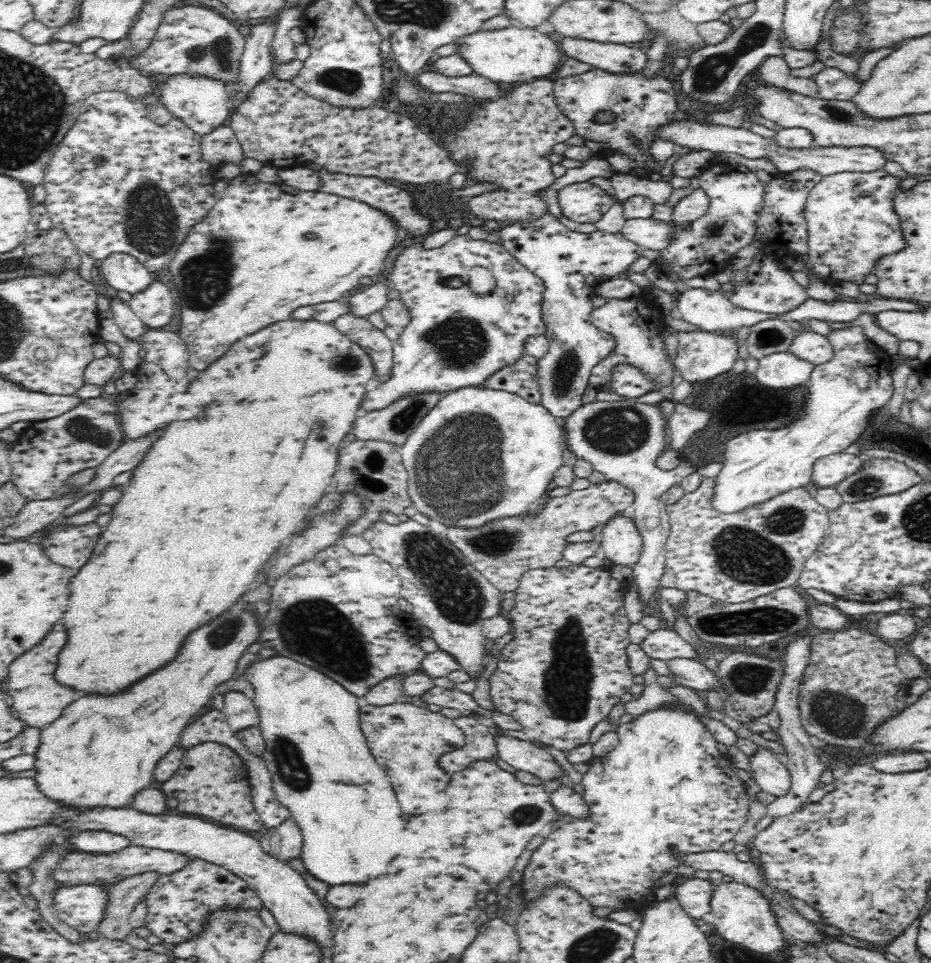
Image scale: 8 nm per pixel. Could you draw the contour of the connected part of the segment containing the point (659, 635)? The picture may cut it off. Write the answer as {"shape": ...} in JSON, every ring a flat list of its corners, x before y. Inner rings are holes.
{"shape":[[659,628,650,632,641,642,641,648,649,658,658,658,666,662,675,658,699,661,695,648,674,630]]}

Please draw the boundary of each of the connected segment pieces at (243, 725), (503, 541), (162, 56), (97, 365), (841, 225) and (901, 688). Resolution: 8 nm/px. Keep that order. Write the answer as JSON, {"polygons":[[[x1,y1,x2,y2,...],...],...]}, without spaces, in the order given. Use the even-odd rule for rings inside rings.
{"polygons":[[[228,692,224,694,224,703,222,712,234,733,240,733,250,726,259,724,259,715,253,700,247,698,244,693]],[[613,480,592,484,584,490,572,490,562,497,552,497,539,513,500,517,479,527,448,526,446,538,501,593,515,591,520,577,527,570,551,567,563,558,566,538,574,532,602,527,615,514,620,514,634,502,635,494]],[[184,5,174,6,164,13,163,21,158,25,156,34,149,42,148,48,139,55,132,57,129,63,132,68,146,74,193,74,193,76,207,76,214,80,221,80,228,85,236,80,245,47,244,27,217,14,212,8]],[[105,342,108,354,103,358,94,358,84,370,84,384,97,384,101,388,120,373,121,347,116,342]],[[884,168,868,171,844,171,823,177,817,182,812,190,807,192,804,217,808,226,807,245,808,253,804,257,811,274,829,284,836,284,842,281,854,282,862,286,866,282,866,276,875,272,878,260,888,257,894,252,901,252,908,243,902,234,901,219,895,212,896,195,900,190,902,179,890,175]],[[858,629,821,630,819,634,812,636,810,660,799,689,800,718,806,733,824,745,868,748,868,736,884,720,896,716,906,706,904,700,909,696,911,680,896,665,896,657,896,650,873,630,869,633]]]}

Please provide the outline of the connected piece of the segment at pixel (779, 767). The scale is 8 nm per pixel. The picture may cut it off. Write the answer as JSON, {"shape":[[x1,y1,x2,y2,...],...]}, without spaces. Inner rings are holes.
{"shape":[[759,747,754,755,749,756,749,764,753,779,762,791,777,797,788,792,791,787,791,776,784,758,770,749]]}

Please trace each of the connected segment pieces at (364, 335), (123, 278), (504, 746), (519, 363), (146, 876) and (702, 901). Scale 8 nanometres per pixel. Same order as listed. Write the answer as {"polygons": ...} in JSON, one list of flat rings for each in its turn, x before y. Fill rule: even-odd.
{"polygons":[[[348,312,338,316,333,326,368,353,375,368,374,378,391,372,393,365,392,340,389,340,383,331,372,326,367,318,358,318]],[[115,253,97,263,98,274,108,288,128,294,144,292,152,284,152,274,130,255]],[[500,735,495,737,497,758,514,766,516,770,531,772,543,781,561,779,566,775,564,769,550,755,546,748,537,743,518,740,512,736]],[[524,354,514,364,500,368,484,380,481,386,492,387,496,390,505,390,522,396,531,403,540,403,540,385,536,381,538,359]],[[146,871,118,881,109,888,108,906,97,931,101,937,124,941,133,930,129,921,130,913,144,900,160,875,158,871]],[[689,878,678,886,662,885,656,888,656,899,664,901,674,893,681,907,692,918,709,918,711,912,712,883,709,879]]]}

